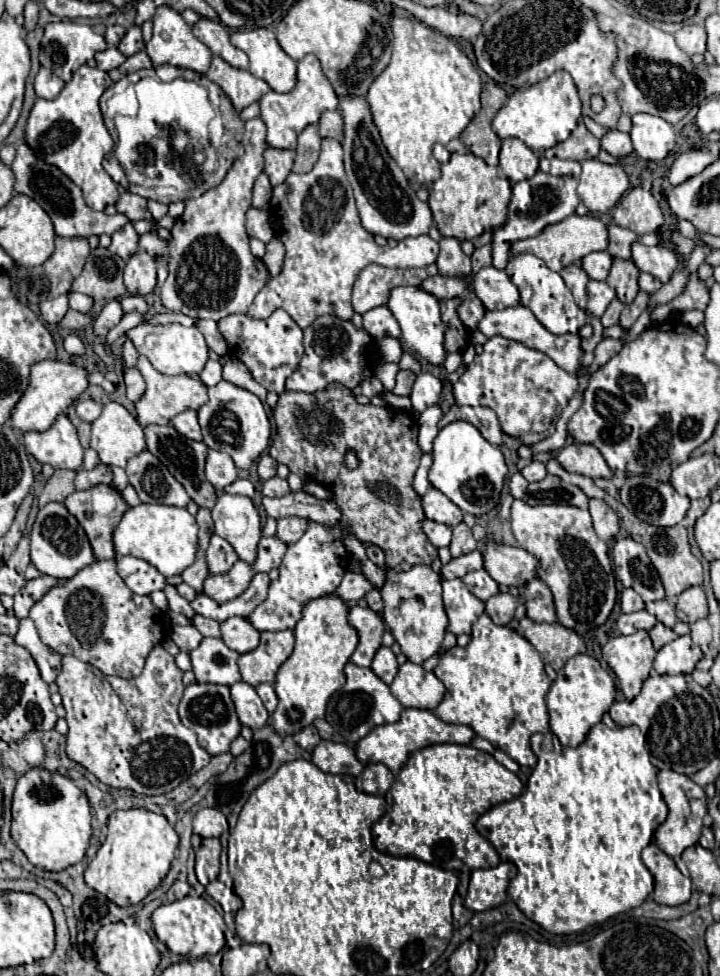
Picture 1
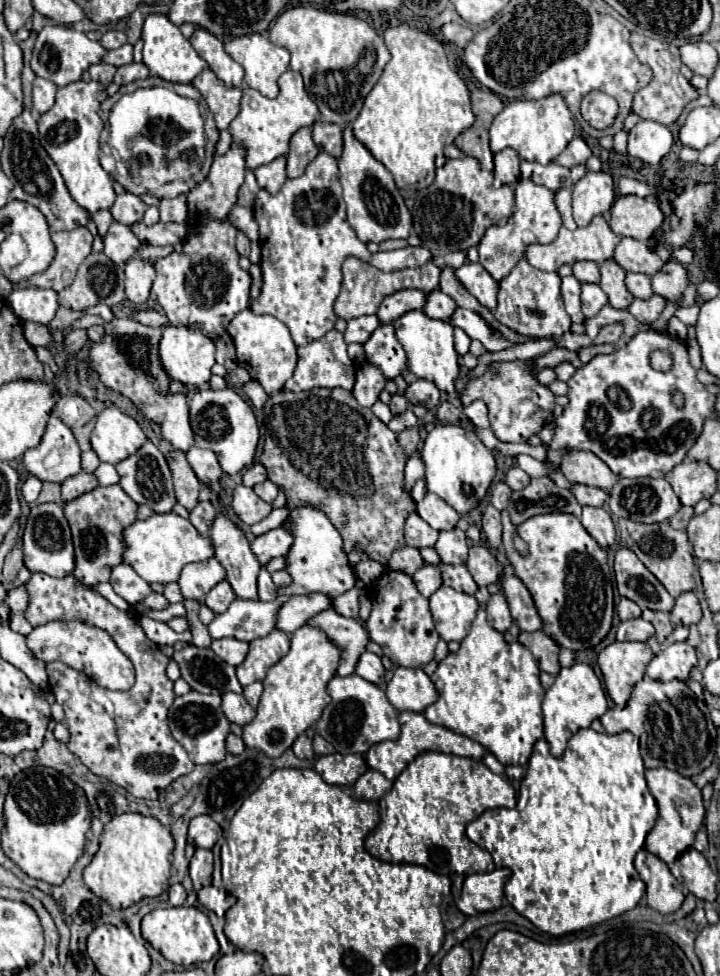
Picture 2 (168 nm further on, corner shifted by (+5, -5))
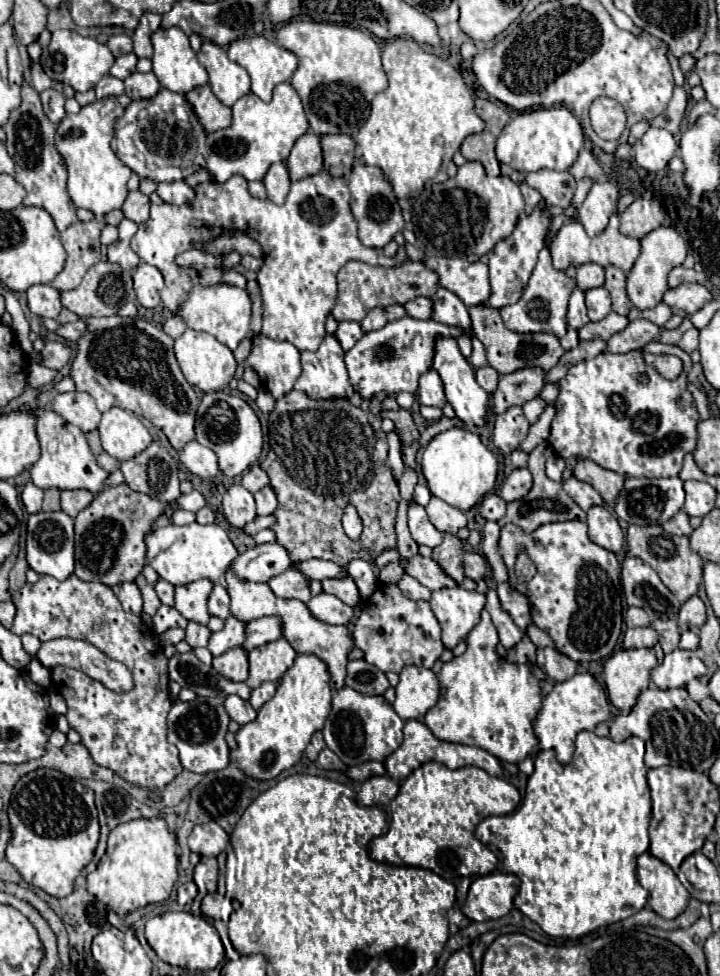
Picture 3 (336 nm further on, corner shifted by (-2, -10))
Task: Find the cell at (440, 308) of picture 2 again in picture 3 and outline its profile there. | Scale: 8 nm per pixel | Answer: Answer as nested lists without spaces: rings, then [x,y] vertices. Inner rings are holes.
[[[416,298],[416,300],[410,300],[406,306],[406,312],[408,316],[412,318],[420,318],[420,320],[430,320],[432,318],[432,300],[430,298]]]

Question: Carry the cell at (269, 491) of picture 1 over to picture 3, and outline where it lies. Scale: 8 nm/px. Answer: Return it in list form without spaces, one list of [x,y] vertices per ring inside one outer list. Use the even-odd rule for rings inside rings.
[[[270,486],[258,490],[254,494],[256,498],[256,508],[258,508],[258,516],[266,516],[266,514],[274,514],[276,508],[278,508],[278,500],[276,500],[276,494],[272,492]]]

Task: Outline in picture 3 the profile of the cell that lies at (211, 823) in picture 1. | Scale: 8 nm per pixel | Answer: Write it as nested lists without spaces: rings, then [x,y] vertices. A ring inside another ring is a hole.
[[[216,822],[198,824],[188,838],[190,850],[200,856],[218,856],[228,846],[228,842],[228,834]]]

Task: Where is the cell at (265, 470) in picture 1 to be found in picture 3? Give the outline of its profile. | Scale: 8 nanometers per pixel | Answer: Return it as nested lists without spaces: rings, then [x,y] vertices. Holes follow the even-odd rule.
[[[258,462],[252,464],[252,468],[248,468],[248,470],[244,472],[244,476],[242,476],[242,486],[244,486],[246,490],[250,490],[252,494],[258,492],[260,488],[268,486],[268,474],[260,468]]]

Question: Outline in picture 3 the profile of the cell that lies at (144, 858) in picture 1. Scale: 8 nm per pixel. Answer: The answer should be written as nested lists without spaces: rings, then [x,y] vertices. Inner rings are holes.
[[[140,818],[140,820],[132,820],[128,824],[118,824],[114,830],[110,830],[106,854],[102,856],[96,872],[88,874],[88,892],[94,894],[98,900],[102,900],[118,916],[124,916],[124,914],[144,908],[148,904],[164,902],[170,896],[176,880],[178,880],[176,834],[168,830],[168,824],[162,818]]]

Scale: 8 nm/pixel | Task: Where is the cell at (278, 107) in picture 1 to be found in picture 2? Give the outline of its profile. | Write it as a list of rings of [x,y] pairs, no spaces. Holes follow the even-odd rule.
[[[285,71],[279,77],[279,95],[275,99],[267,99],[251,87],[243,87],[241,111],[229,125],[231,143],[245,149],[245,167],[253,171],[259,165],[271,163],[273,159],[287,155],[289,137],[301,127],[311,127],[317,119],[317,105],[309,99],[309,95],[305,95],[301,75],[297,75],[295,71]]]

